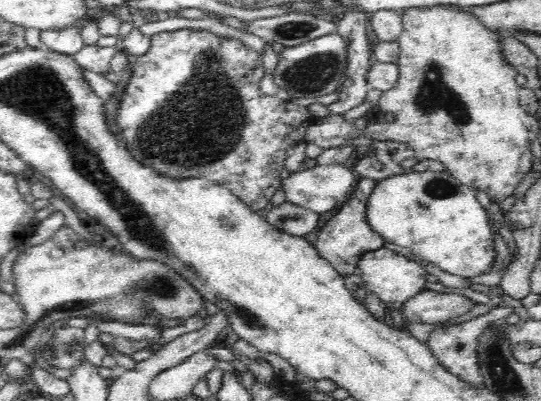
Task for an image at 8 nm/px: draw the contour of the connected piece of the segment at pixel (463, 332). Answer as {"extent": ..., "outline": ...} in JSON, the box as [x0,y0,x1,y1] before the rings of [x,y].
{"extent":[426,303,516,384],"outline":[[[500,303],[488,310],[484,315],[473,317],[469,321],[434,325],[434,327],[430,329],[430,333],[428,333],[428,341],[426,344],[434,356],[436,356],[436,360],[448,368],[450,372],[462,376],[464,380],[472,380],[478,382],[478,384],[483,384],[483,377],[478,371],[477,355],[475,352],[477,335],[483,326],[489,324],[492,320],[504,321],[509,315],[512,315],[512,313],[516,313],[514,307],[508,307],[508,305]]]}

